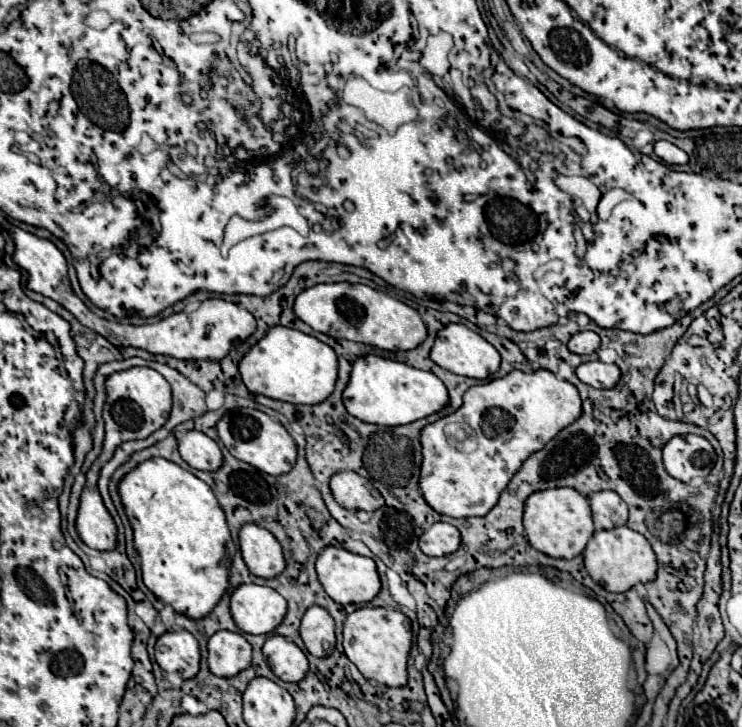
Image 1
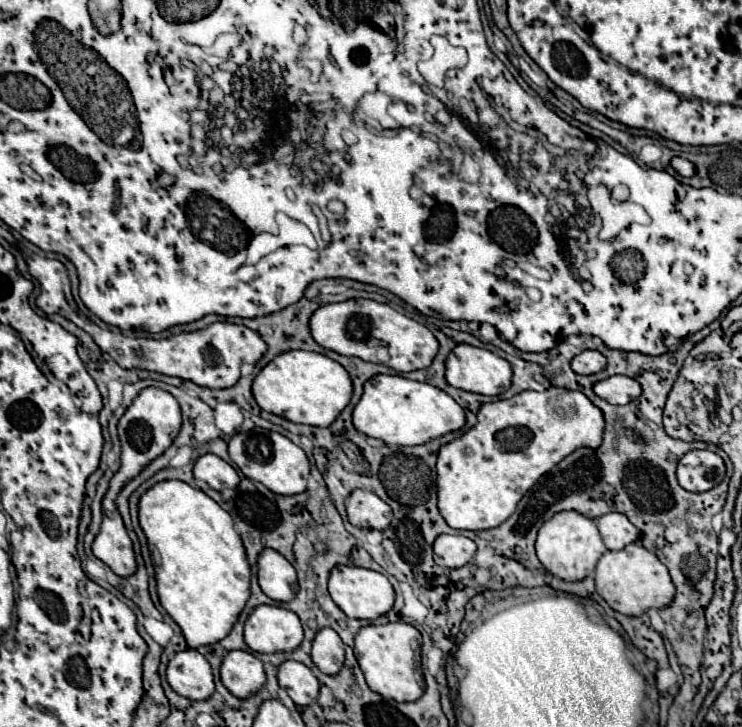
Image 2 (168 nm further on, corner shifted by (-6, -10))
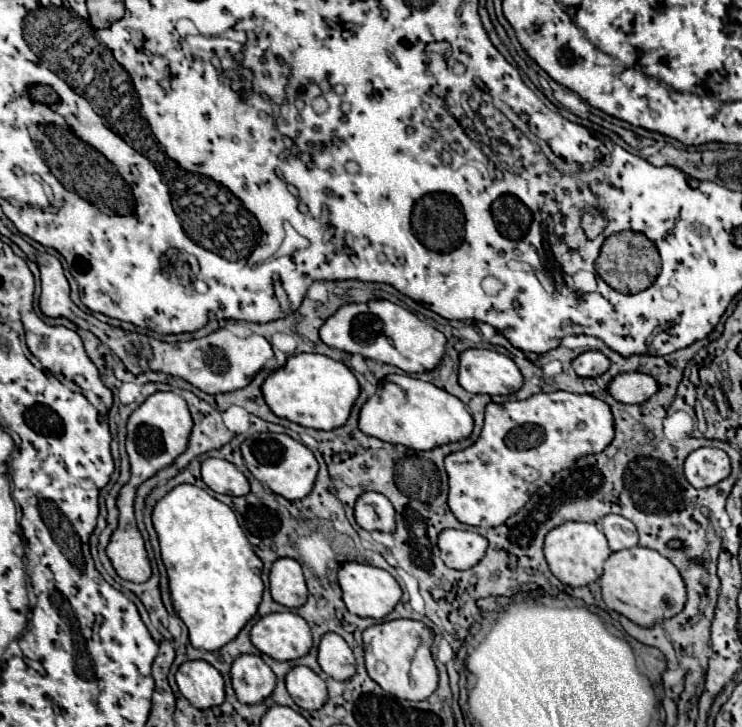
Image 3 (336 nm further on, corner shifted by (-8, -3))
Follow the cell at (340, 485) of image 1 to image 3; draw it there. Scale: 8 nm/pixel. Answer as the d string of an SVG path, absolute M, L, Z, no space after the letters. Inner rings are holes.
M367 491L357 499L355 519L365 531L395 533L395 509L391 501L381 493Z

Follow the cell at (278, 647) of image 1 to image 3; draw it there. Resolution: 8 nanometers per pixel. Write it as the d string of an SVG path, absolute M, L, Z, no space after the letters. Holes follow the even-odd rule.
M293 667L287 673L287 691L293 701L307 711L317 711L327 703L327 687L309 667Z

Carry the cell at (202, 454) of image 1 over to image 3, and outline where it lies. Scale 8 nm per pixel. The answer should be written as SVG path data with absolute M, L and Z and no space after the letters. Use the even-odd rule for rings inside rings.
M205 459L201 465L201 475L203 483L215 493L225 493L235 497L249 493L249 481L245 479L245 475L225 459Z

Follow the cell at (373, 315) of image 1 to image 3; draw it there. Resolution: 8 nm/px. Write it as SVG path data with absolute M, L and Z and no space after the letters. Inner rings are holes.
M383 299L343 305L321 327L321 339L329 347L399 367L405 373L423 373L435 369L445 351L445 335L441 331L417 319L411 311Z

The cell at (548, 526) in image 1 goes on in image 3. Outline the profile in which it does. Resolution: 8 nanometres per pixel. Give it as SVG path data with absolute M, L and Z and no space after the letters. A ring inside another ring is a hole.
M563 523L547 533L545 557L551 573L569 587L583 587L595 583L603 575L603 563L611 555L605 535L595 523Z

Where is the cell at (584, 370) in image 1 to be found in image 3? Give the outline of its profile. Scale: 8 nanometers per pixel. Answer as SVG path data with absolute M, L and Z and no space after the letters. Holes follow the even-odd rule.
M637 371L621 373L609 385L609 393L621 403L645 403L657 391L659 383L651 375Z

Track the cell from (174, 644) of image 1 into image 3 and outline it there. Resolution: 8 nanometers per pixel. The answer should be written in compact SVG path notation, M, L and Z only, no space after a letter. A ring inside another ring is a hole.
M187 661L175 673L183 697L197 709L209 709L225 701L225 681L221 673L205 661Z

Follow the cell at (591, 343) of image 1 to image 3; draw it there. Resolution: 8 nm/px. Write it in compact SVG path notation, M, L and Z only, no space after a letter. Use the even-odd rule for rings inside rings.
M585 351L571 363L579 377L599 377L609 369L609 359L599 351Z

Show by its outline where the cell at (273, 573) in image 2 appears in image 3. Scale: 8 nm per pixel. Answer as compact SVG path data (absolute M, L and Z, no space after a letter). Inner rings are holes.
M277 559L271 567L271 595L277 603L297 609L307 601L307 585L303 569L295 559Z

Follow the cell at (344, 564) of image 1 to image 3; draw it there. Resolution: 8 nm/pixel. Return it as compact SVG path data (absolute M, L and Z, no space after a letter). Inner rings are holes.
M343 563L339 569L339 585L343 589L343 601L347 609L359 617L383 619L389 615L401 599L401 587L395 577L383 569L361 565L361 563Z

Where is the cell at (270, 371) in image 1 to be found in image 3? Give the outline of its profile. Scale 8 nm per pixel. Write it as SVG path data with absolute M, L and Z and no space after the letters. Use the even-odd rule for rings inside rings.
M301 353L289 357L285 367L273 371L265 379L263 397L277 417L289 419L303 427L331 431L347 421L351 407L359 397L359 383L353 371L341 361L319 353Z

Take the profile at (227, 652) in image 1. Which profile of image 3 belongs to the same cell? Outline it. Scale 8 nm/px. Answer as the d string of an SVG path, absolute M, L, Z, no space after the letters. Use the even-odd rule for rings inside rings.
M241 655L231 667L231 683L239 703L263 703L275 689L275 673L257 655Z

